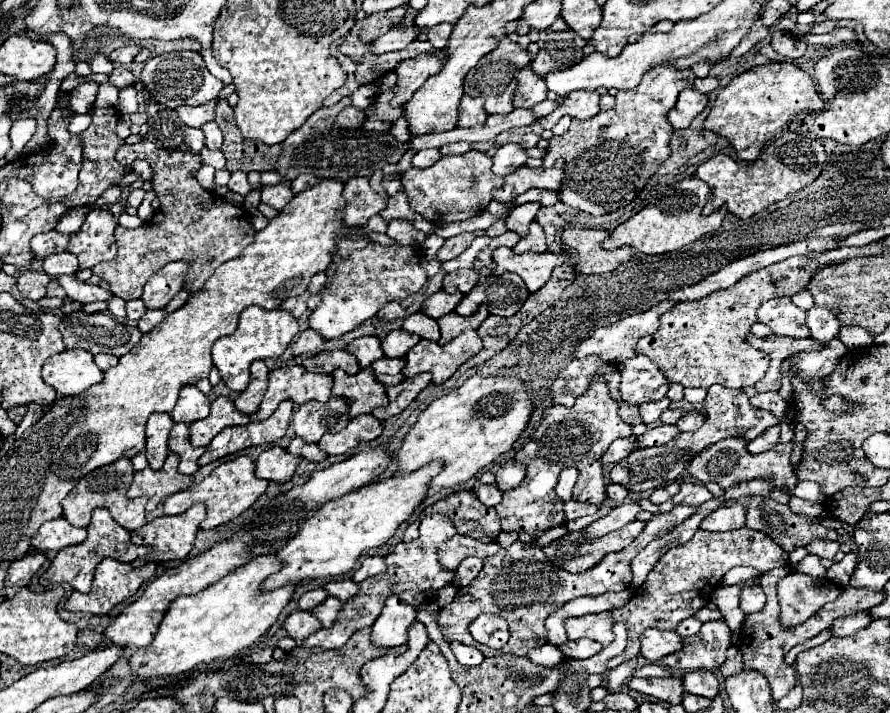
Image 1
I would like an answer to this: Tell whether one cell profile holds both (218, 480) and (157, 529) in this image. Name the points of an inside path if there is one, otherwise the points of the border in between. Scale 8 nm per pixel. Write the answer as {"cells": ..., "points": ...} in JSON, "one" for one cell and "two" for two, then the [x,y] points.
{"cells":"two","points":[[164,515],[183,514],[196,504],[204,504],[207,516],[201,523],[200,528]]}

